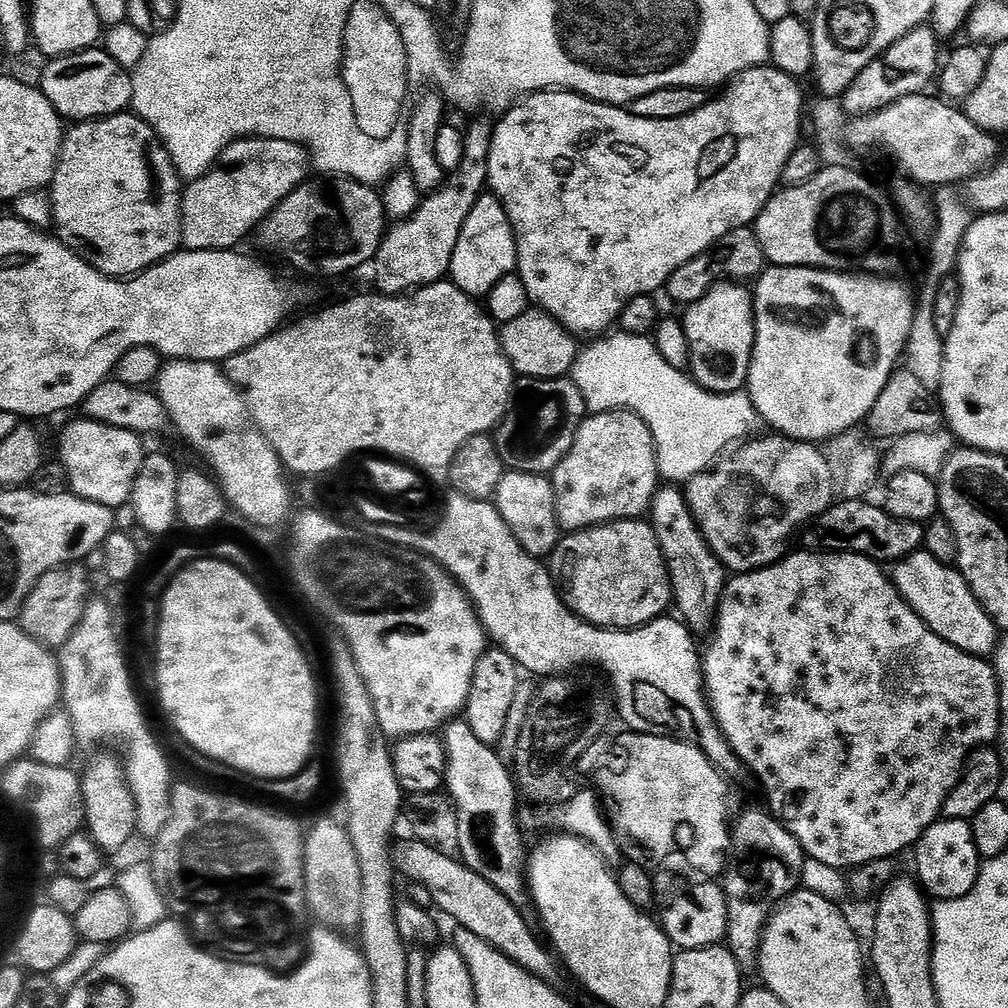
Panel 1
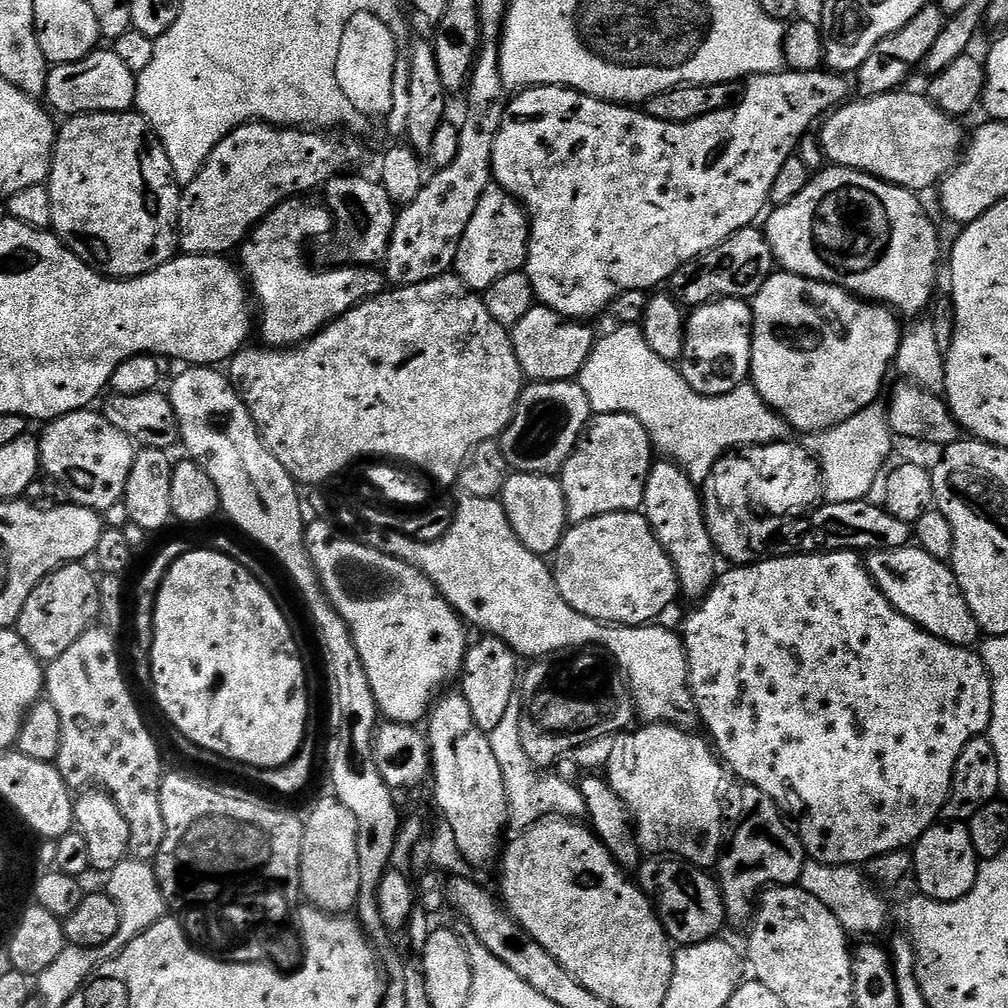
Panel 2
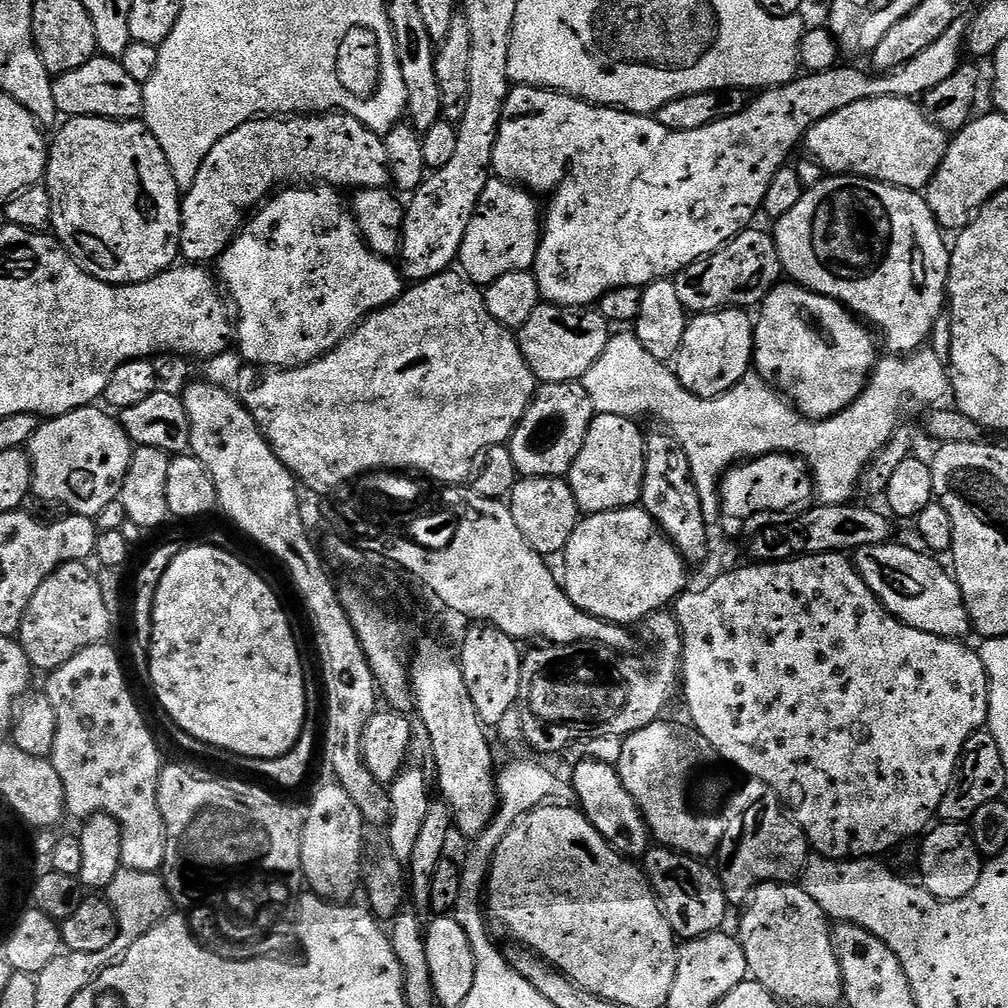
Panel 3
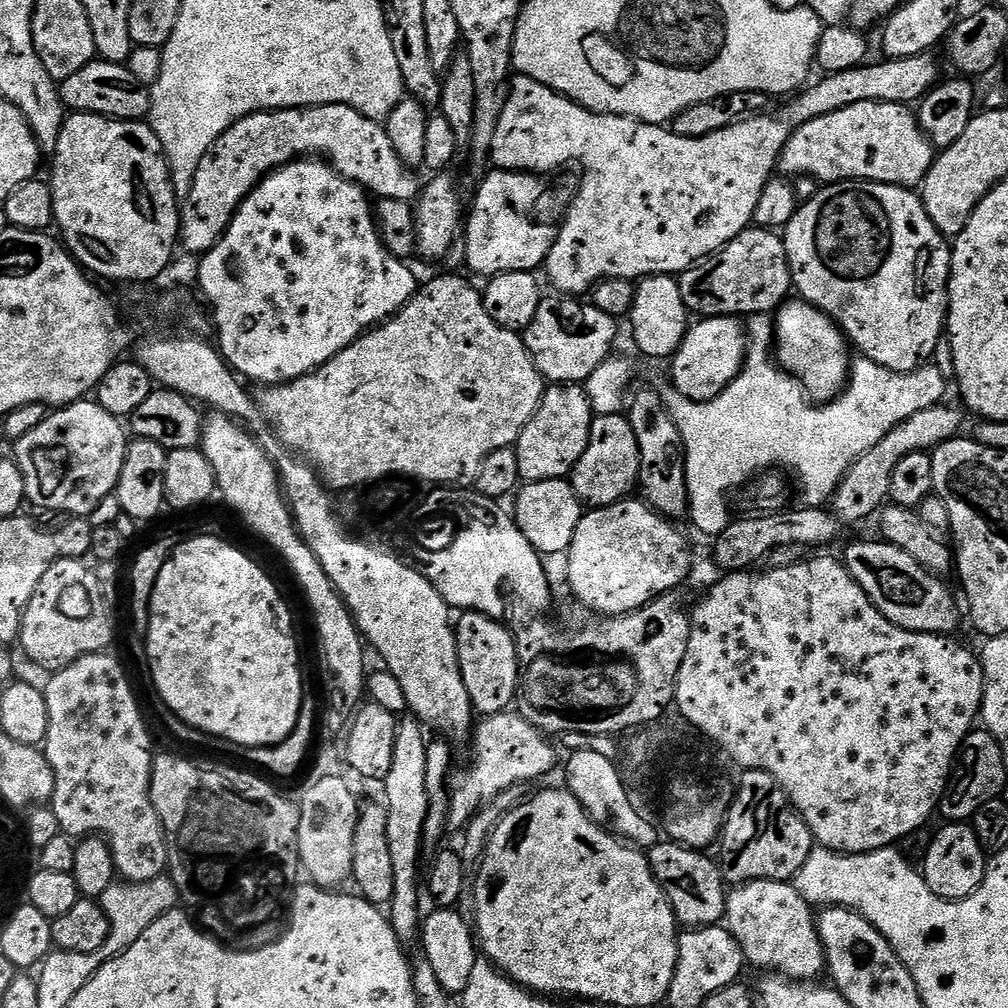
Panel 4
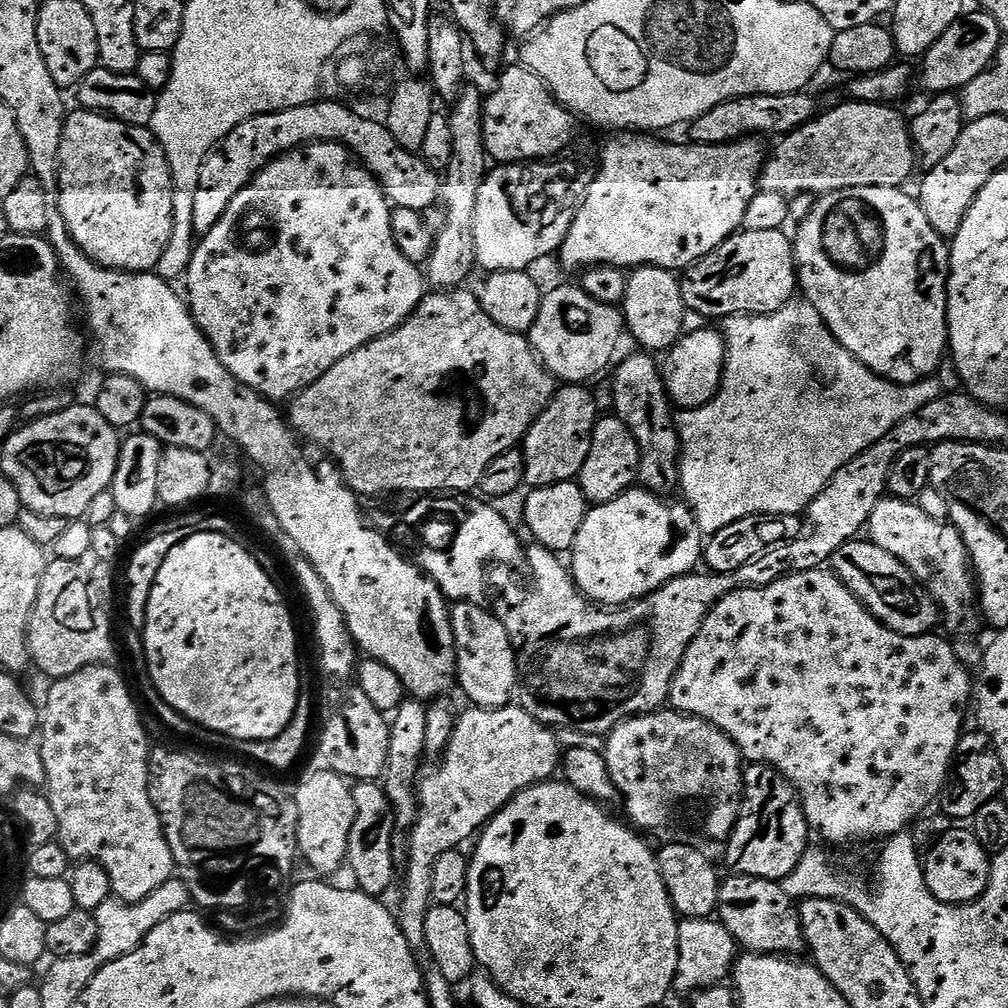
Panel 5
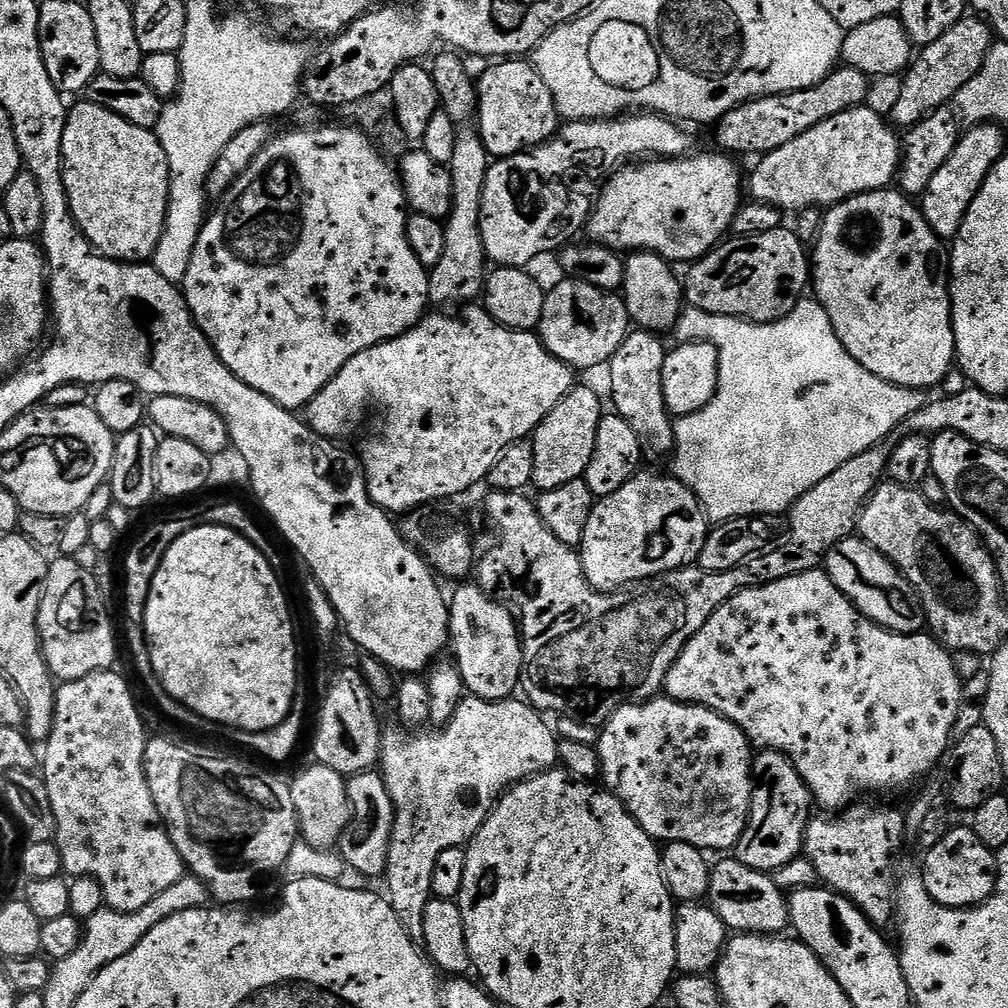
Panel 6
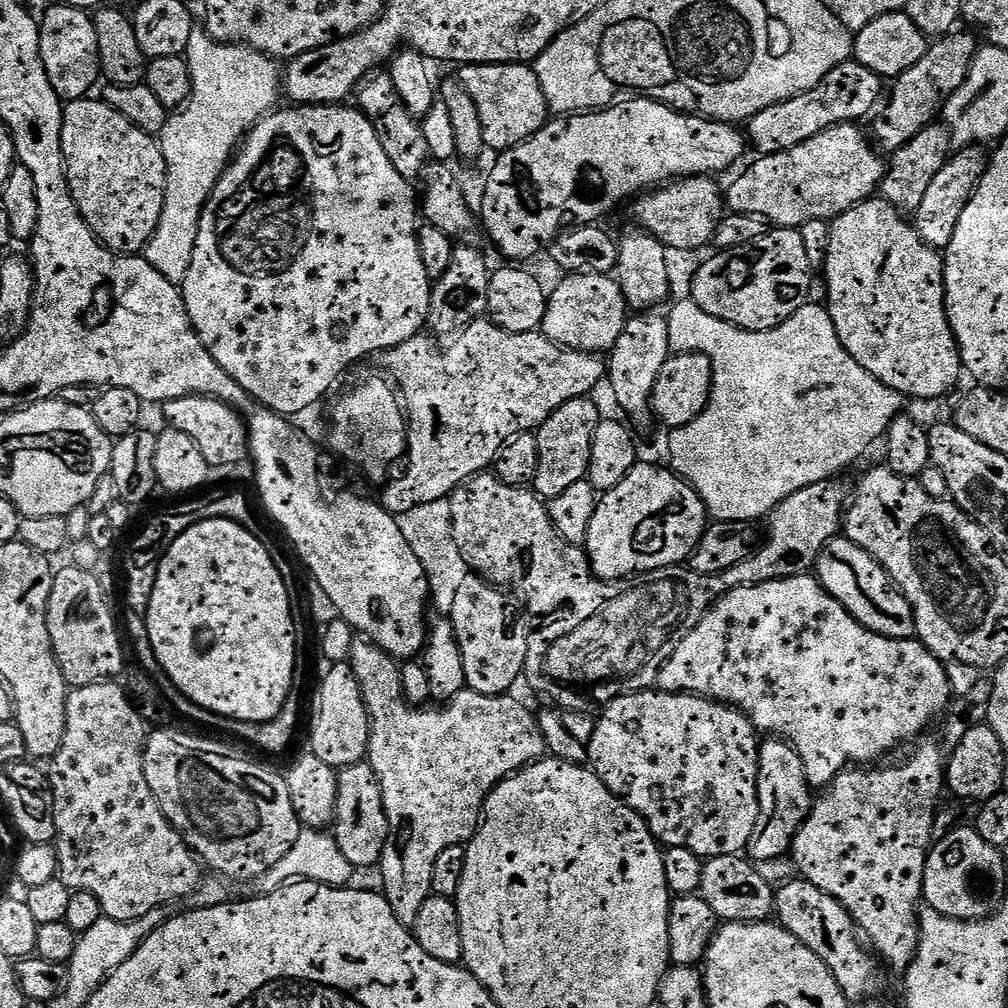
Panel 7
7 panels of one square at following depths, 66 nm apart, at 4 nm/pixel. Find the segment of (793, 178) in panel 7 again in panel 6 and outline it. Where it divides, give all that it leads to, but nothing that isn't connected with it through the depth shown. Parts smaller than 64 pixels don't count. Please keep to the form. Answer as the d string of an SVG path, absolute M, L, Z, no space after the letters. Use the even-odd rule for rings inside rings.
M868 107L851 108L842 114L834 114L834 118L818 122L814 130L798 134L794 142L786 142L786 146L778 146L778 150L763 153L759 157L760 165L753 170L752 177L746 180L747 191L748 188L752 191L751 199L757 204L778 208L784 214L797 214L807 208L827 210L851 196L887 189L891 185L888 183L897 179L900 170L902 140L897 129L885 117L884 121L874 109Z

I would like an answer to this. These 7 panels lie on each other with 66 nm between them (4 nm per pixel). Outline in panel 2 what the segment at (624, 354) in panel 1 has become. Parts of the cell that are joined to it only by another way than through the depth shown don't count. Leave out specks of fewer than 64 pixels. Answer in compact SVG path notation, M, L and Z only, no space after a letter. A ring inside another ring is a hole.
M622 324L613 329L609 336L604 336L601 340L599 337L593 343L592 352L586 358L578 377L582 390L586 390L586 398L593 413L629 412L634 418L638 418L638 422L642 422L642 426L648 431L655 451L667 459L675 460L698 486L703 485L721 456L741 446L775 444L785 439L786 425L783 418L765 404L751 383L742 383L725 396L699 396L687 386L664 388L664 380L660 376L653 380L632 380L632 340L641 339L641 329L635 324Z

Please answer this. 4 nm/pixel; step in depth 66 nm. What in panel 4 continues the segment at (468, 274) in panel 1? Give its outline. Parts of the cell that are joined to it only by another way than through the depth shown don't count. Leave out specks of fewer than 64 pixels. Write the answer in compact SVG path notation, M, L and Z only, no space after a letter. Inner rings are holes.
M492 170L481 182L462 236L466 268L491 278L507 272L536 272L547 261L564 222L566 200L544 180L543 175L530 172Z

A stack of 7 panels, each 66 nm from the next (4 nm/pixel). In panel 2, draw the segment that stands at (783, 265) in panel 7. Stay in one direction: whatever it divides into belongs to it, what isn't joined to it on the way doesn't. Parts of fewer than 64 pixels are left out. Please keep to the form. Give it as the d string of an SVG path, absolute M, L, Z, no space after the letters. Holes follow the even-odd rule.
M759 227L743 228L735 232L726 242L718 247L703 252L699 258L684 264L670 281L671 295L681 305L695 310L702 304L711 304L714 300L747 300L762 290L764 283L774 271L772 251L768 245L767 235L759 232Z

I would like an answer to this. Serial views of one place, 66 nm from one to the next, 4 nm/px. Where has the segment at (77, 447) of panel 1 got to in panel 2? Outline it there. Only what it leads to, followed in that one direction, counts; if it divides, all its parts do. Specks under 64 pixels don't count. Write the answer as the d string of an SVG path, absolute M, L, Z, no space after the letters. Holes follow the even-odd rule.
M96 410L66 414L51 421L45 427L48 429L39 433L40 466L45 477L57 480L68 491L67 499L71 503L103 514L110 506L123 501L138 448L122 430L110 426L99 411L92 411Z

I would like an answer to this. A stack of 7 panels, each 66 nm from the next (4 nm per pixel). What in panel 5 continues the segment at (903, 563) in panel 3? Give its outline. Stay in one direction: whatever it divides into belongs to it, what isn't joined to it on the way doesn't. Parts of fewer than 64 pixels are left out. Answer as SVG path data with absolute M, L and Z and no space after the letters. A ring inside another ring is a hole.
M857 538L844 544L832 555L831 571L856 595L865 608L877 616L890 630L907 636L927 636L942 620L940 607L930 593L910 574L910 570L894 554L886 554L871 539Z

